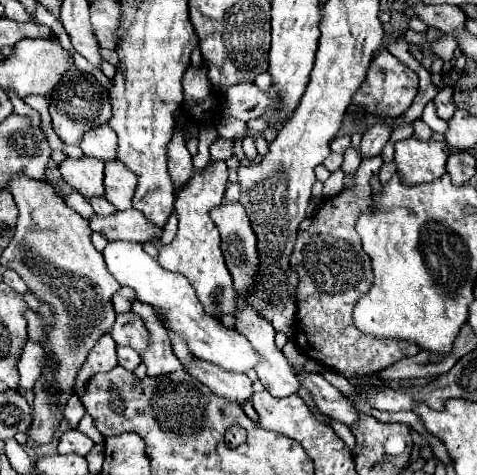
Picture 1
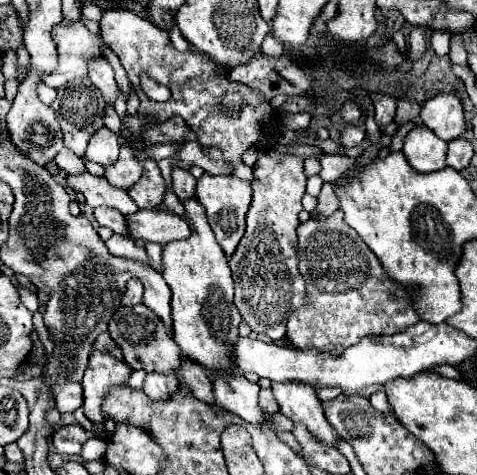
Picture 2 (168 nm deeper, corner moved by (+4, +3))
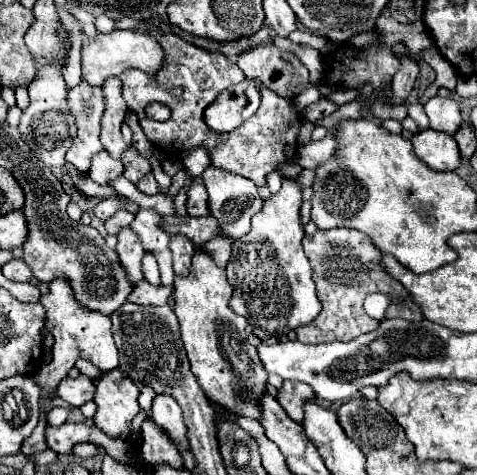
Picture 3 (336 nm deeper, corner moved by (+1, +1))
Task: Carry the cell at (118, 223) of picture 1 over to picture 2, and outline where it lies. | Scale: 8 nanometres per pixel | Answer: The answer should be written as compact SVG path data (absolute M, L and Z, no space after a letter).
M138 210L126 218L132 238L142 238L146 242L158 242L164 246L172 240L184 240L190 236L190 226L184 218L164 210Z

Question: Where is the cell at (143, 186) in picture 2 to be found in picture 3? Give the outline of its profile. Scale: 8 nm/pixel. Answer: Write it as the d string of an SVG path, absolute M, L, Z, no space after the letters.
M151 172L141 178L135 186L137 186L137 190L143 192L143 194L149 194L149 196L159 194L159 184L157 184L157 180L155 180Z

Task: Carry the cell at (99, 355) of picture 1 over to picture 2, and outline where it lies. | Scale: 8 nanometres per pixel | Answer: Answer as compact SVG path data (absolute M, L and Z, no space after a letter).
M90 354L90 362L82 380L84 388L82 410L92 424L98 426L108 420L100 406L112 388L124 386L128 382L130 374L132 370L128 370L128 364L124 364L122 360L116 360L114 356L108 354Z

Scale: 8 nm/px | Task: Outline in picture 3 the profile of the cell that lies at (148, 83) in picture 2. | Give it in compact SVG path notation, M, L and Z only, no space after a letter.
M113 30L109 34L97 34L95 38L87 38L87 42L81 46L81 64L83 74L81 80L89 82L91 86L101 86L105 78L119 76L127 68L139 68L149 76L155 76L161 68L163 50L157 44L153 36L145 36L133 30Z

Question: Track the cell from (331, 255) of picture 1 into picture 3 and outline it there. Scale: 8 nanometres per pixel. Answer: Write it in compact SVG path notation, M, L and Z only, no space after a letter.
M331 228L331 230L317 230L311 236L303 238L305 254L313 268L313 282L317 286L317 296L323 304L321 314L305 326L299 326L297 340L305 344L323 344L323 342L349 342L355 336L367 334L379 326L379 320L371 318L363 310L363 300L371 292L383 292L383 294L395 294L401 296L405 302L391 304L385 312L385 318L405 318L405 320L423 320L421 308L411 300L411 294L399 284L393 276L389 276L381 264L383 254L371 244L369 236L359 230L349 228Z

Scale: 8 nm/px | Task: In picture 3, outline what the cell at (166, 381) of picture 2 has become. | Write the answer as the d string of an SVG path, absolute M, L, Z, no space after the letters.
M157 394L153 398L153 406L151 406L151 418L155 424L159 424L177 444L185 446L189 450L187 438L185 438L185 424L183 424L183 416L181 416L181 408L177 404L177 400L169 394Z

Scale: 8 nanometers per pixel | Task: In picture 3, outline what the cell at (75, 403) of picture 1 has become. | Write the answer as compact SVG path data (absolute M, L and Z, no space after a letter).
M79 374L77 378L63 378L61 384L59 384L59 398L63 398L65 402L69 402L71 406L79 408L83 406L85 402L89 402L93 398L93 392L95 392L95 386L91 382L91 378Z

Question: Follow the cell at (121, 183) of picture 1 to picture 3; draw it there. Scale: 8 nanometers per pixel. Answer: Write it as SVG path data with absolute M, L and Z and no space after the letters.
M133 146L127 148L127 152L123 154L123 160L121 160L121 162L123 162L123 166L125 166L123 176L125 176L127 180L131 180L133 184L137 184L145 174L151 172L149 160L147 160L145 156L141 156Z

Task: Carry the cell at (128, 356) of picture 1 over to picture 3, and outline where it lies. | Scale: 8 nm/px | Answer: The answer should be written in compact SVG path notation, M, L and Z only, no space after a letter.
M55 280L49 284L49 294L41 296L41 304L47 310L47 328L51 330L55 344L51 348L53 360L49 364L43 364L35 376L35 380L39 380L39 388L41 388L41 400L53 400L57 398L57 386L61 382L61 378L67 376L69 368L75 366L77 358L85 358L91 364L95 364L101 372L113 370L119 364L119 356L117 356L117 348L111 336L111 320L109 316L103 316L99 312L89 312L83 306L79 306L73 296L71 296L71 286L65 280Z

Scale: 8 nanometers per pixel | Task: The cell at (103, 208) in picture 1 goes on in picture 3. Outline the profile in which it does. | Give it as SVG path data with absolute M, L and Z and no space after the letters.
M121 228L119 234L117 234L119 242L117 242L117 254L119 254L119 260L123 264L123 268L127 270L127 276L129 280L135 284L137 280L143 278L143 272L141 272L141 258L145 254L143 246L141 246L141 238L129 228Z

